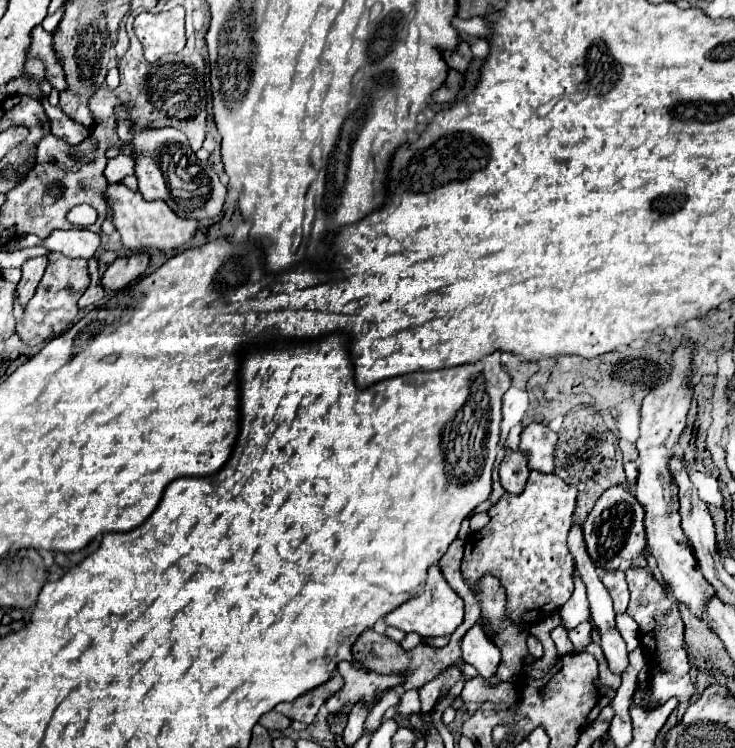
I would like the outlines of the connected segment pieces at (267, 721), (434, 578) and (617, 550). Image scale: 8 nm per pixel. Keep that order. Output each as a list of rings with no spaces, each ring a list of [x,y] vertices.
[[[270,710],[270,712],[266,712],[262,718],[260,718],[260,724],[264,726],[264,728],[268,728],[268,730],[280,730],[280,732],[284,732],[290,724],[292,724],[292,720],[290,718],[286,718],[286,716],[282,716],[282,714],[278,714],[278,712],[274,712],[274,710]]]
[[[432,564],[428,568],[428,578],[426,578],[426,588],[422,592],[422,596],[416,596],[408,602],[404,602],[400,608],[392,610],[384,622],[388,626],[394,626],[398,630],[404,630],[404,632],[416,632],[420,636],[446,636],[446,634],[452,634],[460,624],[462,624],[462,618],[464,618],[464,604],[462,604],[462,598],[448,586],[448,582],[444,580],[440,568],[436,564]]]
[[[610,486],[594,504],[584,522],[584,540],[590,558],[600,570],[620,568],[624,562],[640,558],[646,550],[644,508],[624,486]]]

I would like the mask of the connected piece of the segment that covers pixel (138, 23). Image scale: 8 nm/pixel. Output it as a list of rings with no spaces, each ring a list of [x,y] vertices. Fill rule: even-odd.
[[[174,6],[166,12],[142,12],[134,20],[134,32],[144,46],[148,62],[156,62],[166,54],[178,54],[184,44],[184,8]]]

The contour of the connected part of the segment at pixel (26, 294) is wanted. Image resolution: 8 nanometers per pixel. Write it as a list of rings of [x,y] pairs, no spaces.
[[[30,258],[22,264],[22,280],[18,282],[18,300],[22,306],[26,306],[30,302],[30,298],[34,296],[36,286],[42,280],[42,274],[46,270],[46,258]]]

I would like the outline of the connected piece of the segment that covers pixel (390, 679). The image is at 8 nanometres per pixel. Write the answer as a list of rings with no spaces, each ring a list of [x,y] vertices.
[[[340,662],[336,672],[344,678],[344,686],[336,696],[332,694],[328,698],[328,702],[326,702],[328,712],[340,712],[346,702],[354,704],[358,700],[364,700],[364,702],[372,704],[376,690],[386,692],[388,688],[402,684],[400,676],[380,676],[380,674],[374,674],[368,670],[358,670],[350,662]]]

